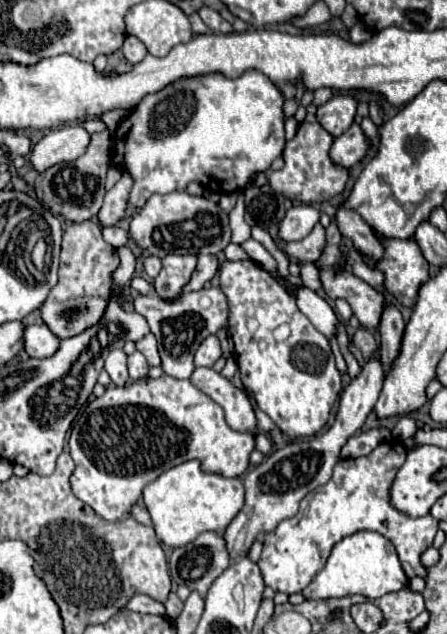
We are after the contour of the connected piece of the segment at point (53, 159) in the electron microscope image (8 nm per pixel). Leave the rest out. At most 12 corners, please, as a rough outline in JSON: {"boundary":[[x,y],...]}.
{"boundary":[[80,125],[46,133],[30,151],[38,173],[84,155],[90,133]]}

